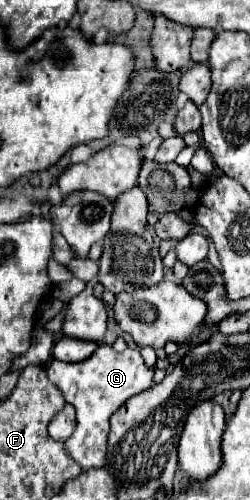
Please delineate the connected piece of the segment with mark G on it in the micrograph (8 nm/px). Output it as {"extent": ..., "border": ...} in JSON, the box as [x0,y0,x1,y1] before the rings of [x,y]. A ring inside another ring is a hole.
{"extent":[45,344,155,472],"border":[[[101,344],[95,354],[83,362],[61,362],[51,360],[45,368],[47,378],[63,392],[65,400],[77,410],[77,428],[73,436],[65,442],[67,454],[81,466],[83,472],[91,468],[101,468],[105,460],[105,440],[103,428],[109,426],[109,416],[133,394],[149,390],[153,386],[155,368],[147,366],[139,350],[127,348],[125,352],[115,352],[111,346]]]}

